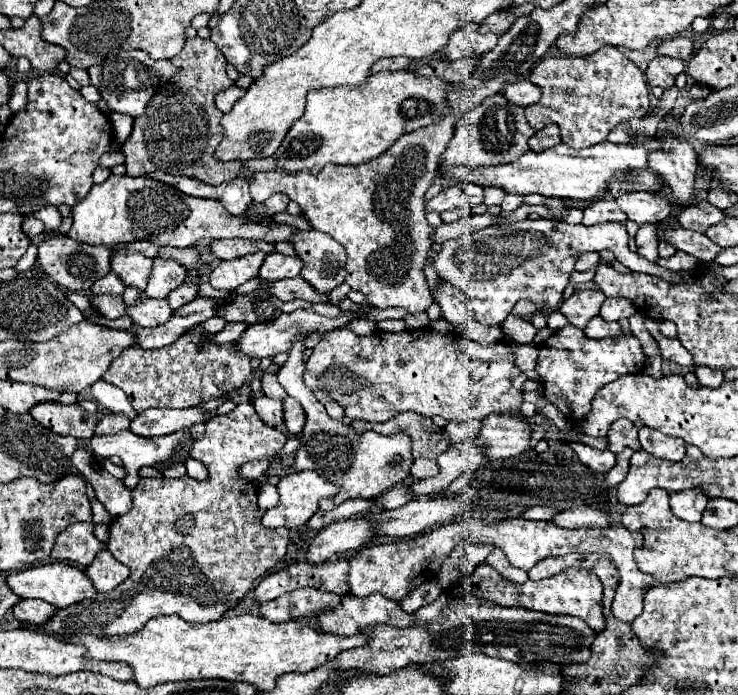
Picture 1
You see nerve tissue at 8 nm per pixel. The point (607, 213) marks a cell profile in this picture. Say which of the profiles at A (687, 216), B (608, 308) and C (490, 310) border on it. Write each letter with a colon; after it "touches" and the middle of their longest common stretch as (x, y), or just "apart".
A: apart
B: apart
C: touches (601, 223)

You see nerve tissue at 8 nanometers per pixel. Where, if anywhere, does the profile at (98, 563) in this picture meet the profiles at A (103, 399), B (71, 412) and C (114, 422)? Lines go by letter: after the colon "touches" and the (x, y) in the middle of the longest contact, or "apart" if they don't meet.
A: apart
B: apart
C: apart

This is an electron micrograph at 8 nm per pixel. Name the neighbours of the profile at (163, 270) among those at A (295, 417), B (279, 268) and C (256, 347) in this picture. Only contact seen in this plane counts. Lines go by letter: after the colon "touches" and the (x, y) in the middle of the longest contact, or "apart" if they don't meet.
A: apart
B: apart
C: apart

